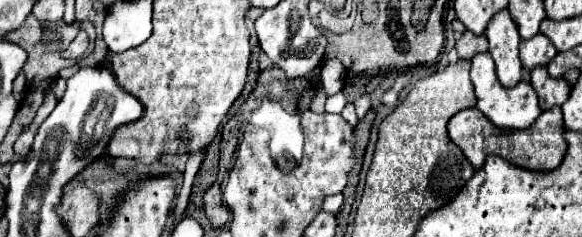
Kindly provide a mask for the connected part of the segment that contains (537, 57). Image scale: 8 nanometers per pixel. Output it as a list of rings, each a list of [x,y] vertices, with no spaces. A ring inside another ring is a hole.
[[[535,35],[527,41],[521,41],[521,63],[525,69],[533,69],[539,65],[547,65],[557,55],[555,45],[543,35]]]

